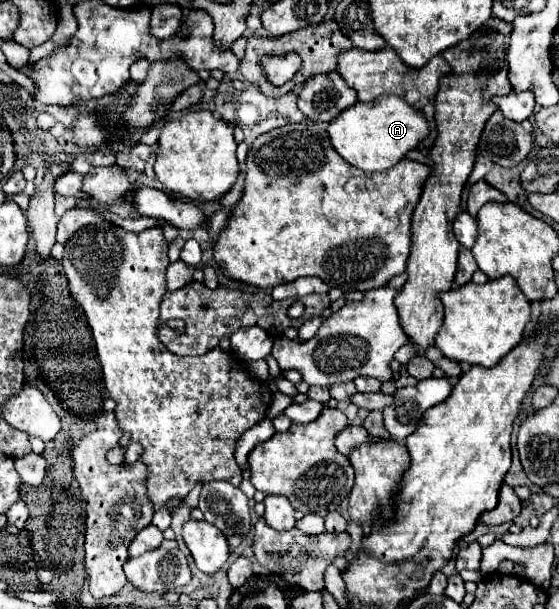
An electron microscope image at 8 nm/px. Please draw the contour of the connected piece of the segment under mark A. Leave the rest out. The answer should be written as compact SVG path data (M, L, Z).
M383 97L375 103L355 103L353 107L345 109L335 117L329 127L327 135L331 139L333 149L353 167L375 173L375 171L387 171L397 161L405 157L407 151L415 149L417 143L429 133L429 125L421 111L413 109L409 103L403 103L403 99Z

